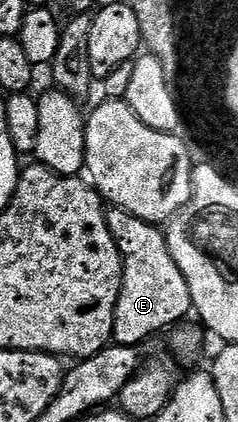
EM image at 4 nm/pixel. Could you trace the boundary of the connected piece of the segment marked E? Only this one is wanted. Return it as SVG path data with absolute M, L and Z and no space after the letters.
M113 206L106 208L106 221L108 230L122 255L122 289L114 311L112 340L115 345L123 348L142 346L149 336L154 336L157 332L162 331L165 333L167 330L181 325L189 317L186 315L191 315L192 305L188 282L184 282L184 274L180 274L180 266L176 266L176 262L168 250L165 231L159 225L144 222L144 218L136 218L136 214L128 214L128 210L120 210Z

